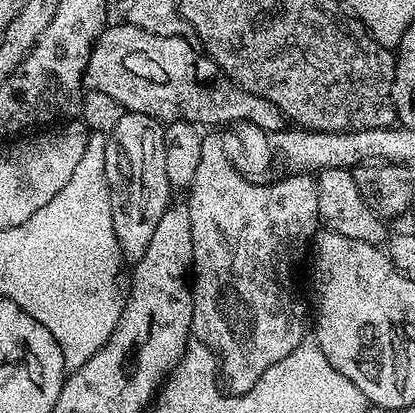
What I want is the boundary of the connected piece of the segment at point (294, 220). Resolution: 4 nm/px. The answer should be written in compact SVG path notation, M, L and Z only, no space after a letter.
M204 137L201 144L201 165L189 188L191 198L186 199L191 221L193 256L191 270L191 332L198 341L211 349L217 359L221 386L228 395L248 394L265 376L273 364L285 360L305 337L303 321L308 321L309 306L294 290L295 245L310 243L320 225L317 204L317 182L306 173L296 173L284 182L260 184L249 182L235 169L222 137Z

